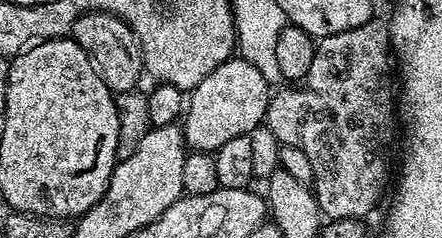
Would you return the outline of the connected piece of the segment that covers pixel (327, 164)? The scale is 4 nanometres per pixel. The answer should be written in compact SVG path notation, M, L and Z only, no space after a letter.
M373 16L365 24L361 24L361 28L349 28L349 32L337 32L328 38L318 39L315 55L313 56L313 64L309 64L309 72L301 79L301 84L288 85L286 87L288 90L283 90L280 94L275 92L271 95L271 103L267 106L265 125L268 130L273 132L273 136L277 136L280 144L292 142L303 149L305 156L309 156L309 164L313 164L313 176L315 177L313 183L315 199L320 211L328 219L366 219L368 217L367 213L378 204L379 197L383 194L383 185L387 182L387 145L390 144L391 137L395 134L395 126L397 130L397 102L393 97L393 90L391 94L391 78L393 82L393 62L389 57L391 53L391 27L384 19L382 22L379 16Z

